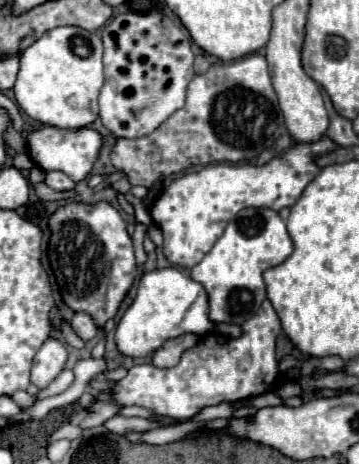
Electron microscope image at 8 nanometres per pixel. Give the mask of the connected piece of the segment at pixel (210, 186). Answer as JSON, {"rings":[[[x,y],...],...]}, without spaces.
{"rings":[[[329,137],[319,139],[317,143],[297,143],[281,157],[271,159],[263,167],[253,165],[229,165],[215,163],[207,165],[201,171],[189,171],[173,179],[163,191],[161,199],[153,203],[151,217],[155,225],[163,231],[163,253],[173,265],[191,269],[197,265],[223,235],[227,223],[245,207],[267,207],[279,211],[291,207],[305,185],[319,173],[319,167],[313,163],[313,155],[321,151],[335,149]]]}

